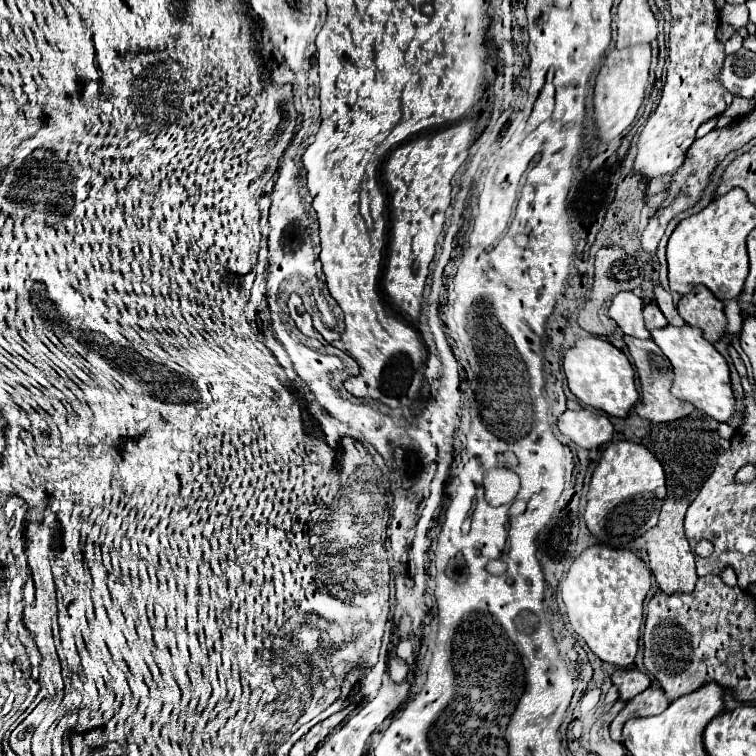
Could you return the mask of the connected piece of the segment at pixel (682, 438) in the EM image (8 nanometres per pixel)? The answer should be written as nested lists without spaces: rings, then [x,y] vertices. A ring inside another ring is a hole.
[[[694,411],[692,415],[680,421],[652,425],[650,443],[646,447],[658,457],[658,461],[662,463],[666,471],[668,493],[666,493],[656,527],[652,527],[644,537],[646,537],[650,569],[658,581],[658,587],[664,593],[680,593],[680,591],[690,593],[698,579],[696,567],[694,567],[694,555],[684,535],[684,513],[688,505],[694,501],[694,497],[698,495],[704,481],[710,477],[712,467],[716,463],[718,449],[720,449],[720,437],[716,431],[718,425],[720,423],[712,421],[708,415],[700,411]]]

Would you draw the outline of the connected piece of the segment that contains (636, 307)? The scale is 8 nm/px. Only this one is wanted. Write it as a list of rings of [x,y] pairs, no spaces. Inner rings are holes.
[[[622,291],[614,297],[610,305],[610,317],[622,329],[622,333],[638,339],[650,339],[648,329],[642,319],[642,299],[630,291]]]

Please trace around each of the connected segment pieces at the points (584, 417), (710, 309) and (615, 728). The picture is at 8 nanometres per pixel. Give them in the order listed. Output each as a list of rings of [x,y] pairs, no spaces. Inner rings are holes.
[[[566,409],[558,417],[558,429],[584,449],[602,447],[612,439],[612,423],[606,413],[596,409]]]
[[[696,285],[690,293],[682,295],[678,301],[678,313],[688,325],[700,327],[710,343],[718,341],[726,331],[724,303],[704,285]]]
[[[650,687],[648,691],[636,695],[636,699],[630,699],[626,703],[626,707],[618,713],[618,717],[612,721],[610,725],[610,737],[614,741],[622,741],[620,731],[624,727],[624,723],[632,717],[650,717],[650,715],[660,715],[666,707],[670,705],[668,697],[664,695],[662,689],[654,689]]]

